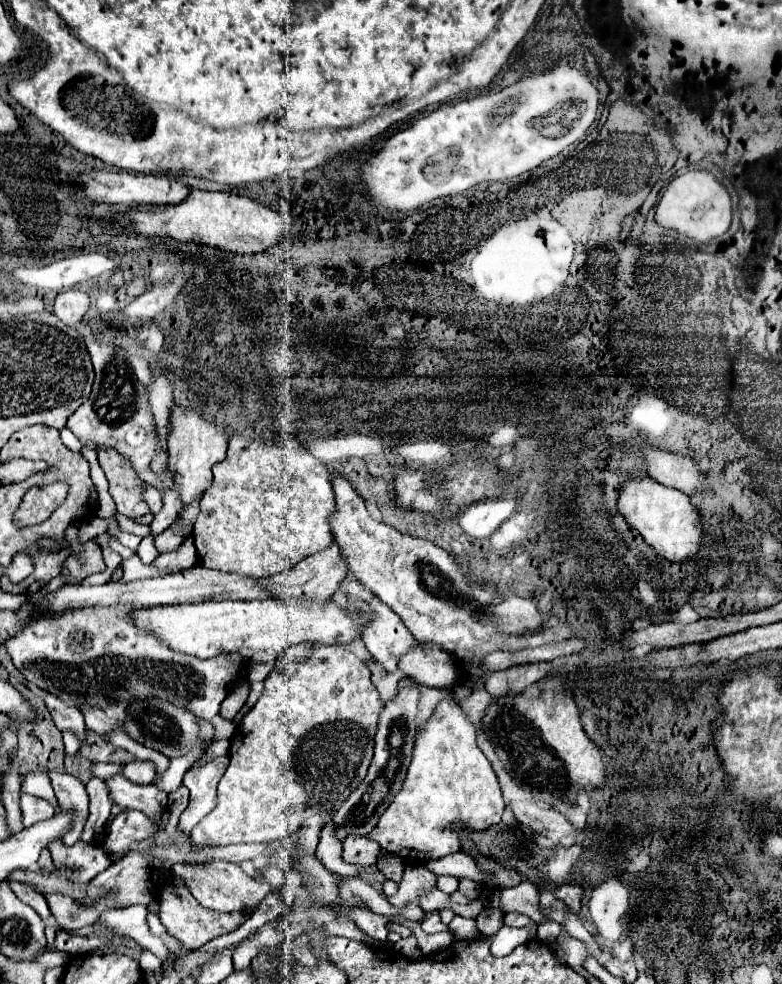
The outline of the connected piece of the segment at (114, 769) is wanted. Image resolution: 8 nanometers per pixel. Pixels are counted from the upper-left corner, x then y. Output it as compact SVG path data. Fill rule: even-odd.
M93 763L93 765L91 765L91 773L93 773L95 777L107 779L109 775L121 773L121 765L115 765L115 763Z

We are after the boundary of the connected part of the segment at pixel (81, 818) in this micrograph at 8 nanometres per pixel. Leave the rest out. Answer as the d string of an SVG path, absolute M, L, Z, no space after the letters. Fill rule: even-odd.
M51 771L49 777L53 783L55 795L59 799L59 807L63 811L73 811L73 815L77 815L77 819L73 819L73 831L69 831L69 835L65 835L65 839L63 839L65 845L73 845L79 839L83 825L87 821L87 815L89 815L89 811L87 811L89 795L85 791L85 785L81 785L79 779L69 773Z

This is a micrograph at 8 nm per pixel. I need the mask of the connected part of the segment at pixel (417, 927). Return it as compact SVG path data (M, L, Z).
M397 917L390 918L391 922L400 923L406 925L417 939L418 946L425 956L430 956L446 949L451 945L454 940L454 936L450 932L440 932L431 935L423 933L421 929L421 923L416 921L403 921Z

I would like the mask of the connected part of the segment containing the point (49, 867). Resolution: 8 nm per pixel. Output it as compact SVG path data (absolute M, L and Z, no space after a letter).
M45 849L45 851L41 851L41 859L37 861L37 865L39 865L39 871L43 873L43 875L55 875L55 865L53 865L53 861L51 861L51 853Z

